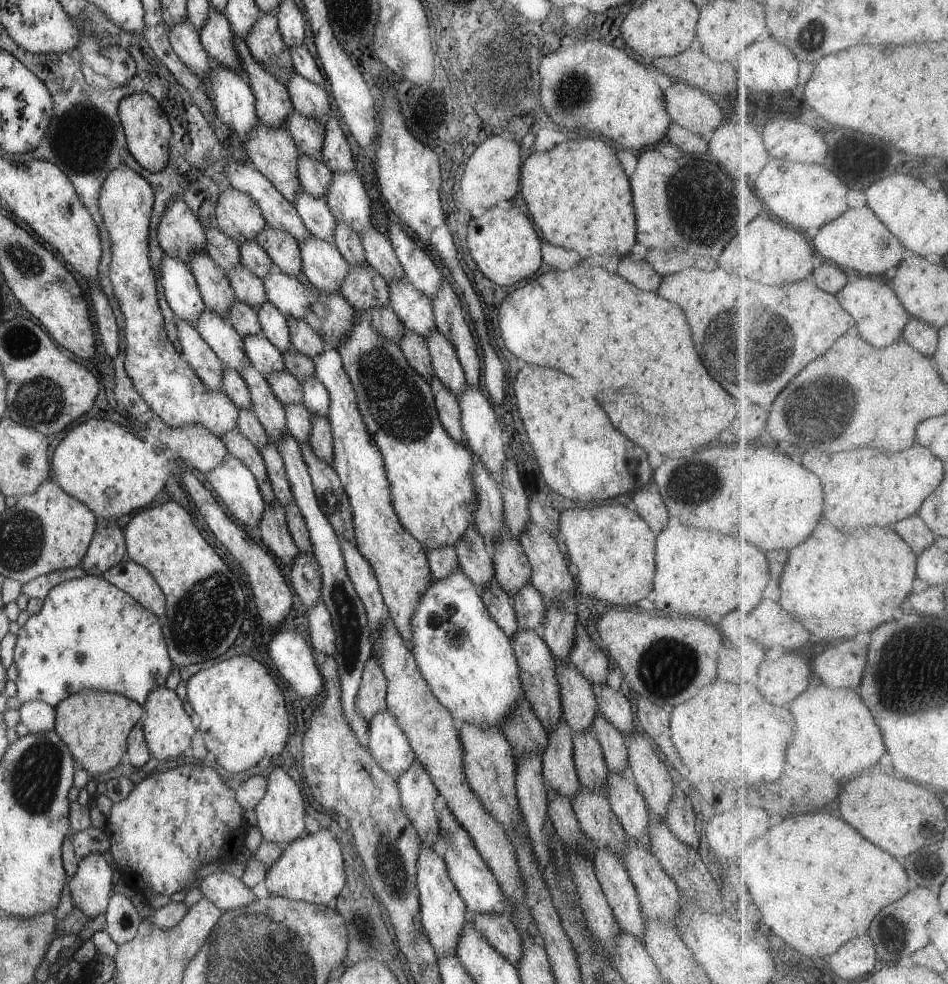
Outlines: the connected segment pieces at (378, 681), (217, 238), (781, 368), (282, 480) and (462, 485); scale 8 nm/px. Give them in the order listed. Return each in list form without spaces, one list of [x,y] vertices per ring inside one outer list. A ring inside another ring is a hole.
[[[370,657],[364,666],[360,690],[356,694],[356,712],[370,722],[375,714],[387,709],[387,680],[377,658]]]
[[[205,228],[206,251],[208,256],[216,262],[216,266],[228,274],[234,266],[240,263],[240,251],[238,242],[228,238],[224,232],[217,228]]]
[[[722,253],[711,264],[701,266],[695,263],[690,268],[662,277],[657,293],[682,308],[704,366],[726,392],[733,397],[748,397],[759,405],[772,407],[784,389],[804,368],[808,368],[810,362],[828,354],[828,350],[846,334],[858,331],[857,318],[842,306],[839,295],[822,290],[813,279],[784,286],[765,286],[728,272],[720,266],[720,256]],[[734,310],[752,310],[754,314],[734,316]]]
[[[270,442],[266,446],[259,448],[259,452],[266,466],[268,480],[270,481],[274,496],[286,508],[288,504],[292,504],[294,498],[288,476],[286,476],[282,456],[280,456],[277,446]]]
[[[356,312],[354,330],[342,340],[342,346],[337,351],[354,386],[358,410],[382,454],[390,482],[392,506],[402,526],[422,544],[425,552],[436,548],[456,548],[456,542],[462,535],[475,526],[478,500],[470,478],[474,462],[471,451],[464,444],[454,442],[442,428],[430,383],[406,362],[399,343],[376,332],[371,319],[366,320],[365,312]]]

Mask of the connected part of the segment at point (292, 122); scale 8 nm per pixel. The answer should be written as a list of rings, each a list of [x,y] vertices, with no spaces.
[[[293,111],[286,118],[284,125],[300,153],[306,154],[312,160],[322,161],[322,147],[325,139],[325,126],[322,122],[314,118],[304,118]]]

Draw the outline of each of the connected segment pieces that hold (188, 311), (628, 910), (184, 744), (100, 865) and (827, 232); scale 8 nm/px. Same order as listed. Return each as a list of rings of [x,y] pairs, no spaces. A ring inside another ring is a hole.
[[[164,253],[158,284],[163,286],[167,303],[175,316],[196,326],[205,304],[189,266]]]
[[[594,849],[593,867],[602,892],[612,909],[618,927],[644,942],[645,918],[639,898],[624,866],[612,850]]]
[[[159,686],[148,694],[146,704],[143,707],[146,718],[142,720],[142,725],[151,758],[166,763],[182,756],[186,749],[191,746],[191,738],[196,732],[196,728],[194,728],[190,715],[184,710],[182,701],[176,692]]]
[[[103,853],[89,854],[84,860],[79,861],[78,870],[71,878],[69,884],[70,895],[72,898],[72,906],[80,908],[84,916],[88,918],[96,918],[100,914],[107,912],[109,898],[112,892],[112,868],[108,864],[108,860]]]
[[[870,205],[861,209],[850,207],[850,210],[838,218],[838,220],[834,220],[834,222],[821,228],[819,234],[812,240],[812,243],[815,245],[819,257],[838,263],[853,274],[870,275],[871,277],[879,278],[883,278],[891,268],[899,268],[905,261],[904,252],[906,252],[907,248],[902,239],[876,214],[876,211]]]

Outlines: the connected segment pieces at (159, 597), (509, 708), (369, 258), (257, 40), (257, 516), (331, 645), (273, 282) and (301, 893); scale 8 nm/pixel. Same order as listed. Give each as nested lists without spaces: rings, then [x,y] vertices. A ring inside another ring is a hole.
[[[126,559],[114,568],[106,570],[101,577],[129,594],[156,618],[162,619],[166,614],[165,594],[150,572],[137,562]]]
[[[460,567],[448,578],[433,580],[418,599],[412,616],[412,654],[432,694],[457,723],[468,722],[480,728],[490,726],[501,730],[510,718],[514,718],[514,710],[518,710],[518,702],[525,696],[510,638],[488,614],[480,589],[468,580]]]
[[[372,227],[361,239],[366,263],[386,280],[386,284],[404,278],[405,272],[398,262],[394,248],[384,234]]]
[[[260,13],[260,20],[248,32],[246,44],[256,62],[286,86],[288,76],[294,72],[289,48],[282,42],[275,14]]]
[[[232,455],[205,474],[214,496],[239,524],[256,526],[266,514],[266,503],[250,469]]]
[[[321,600],[314,604],[314,608],[307,610],[308,636],[310,646],[324,653],[325,656],[336,656],[336,634],[332,624],[332,617],[326,605]]]
[[[276,265],[262,279],[268,302],[276,306],[286,318],[305,320],[311,304],[304,290],[305,281],[302,278],[288,276]]]
[[[320,829],[314,834],[305,833],[285,846],[282,856],[267,869],[265,884],[268,892],[291,901],[328,906],[331,900],[338,898],[346,884],[344,858],[336,839],[330,830]]]

